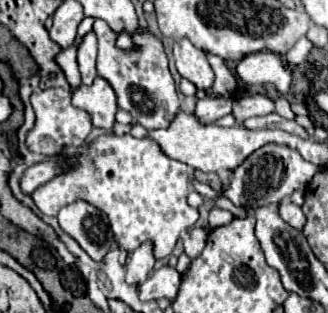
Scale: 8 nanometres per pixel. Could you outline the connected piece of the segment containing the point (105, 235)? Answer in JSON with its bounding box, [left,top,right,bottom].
[58,200,112,260]

